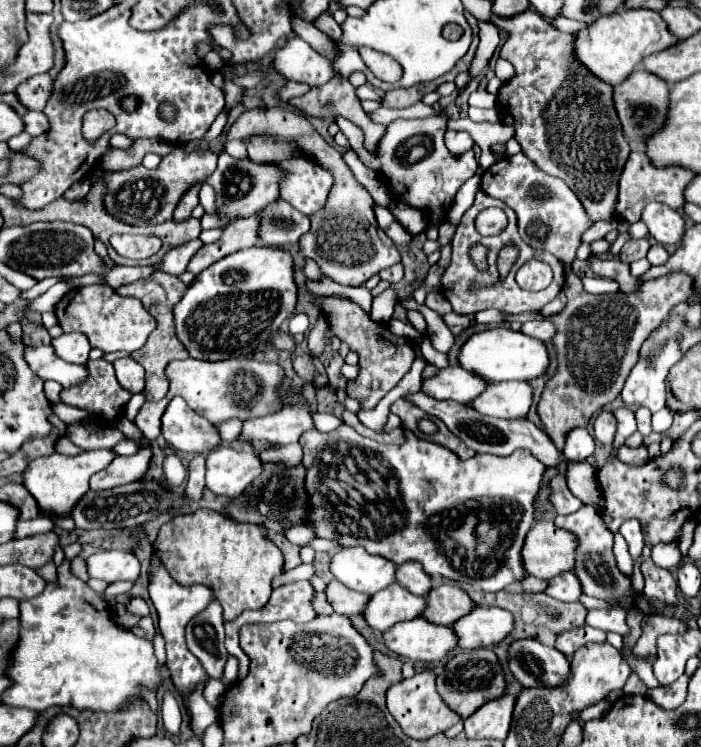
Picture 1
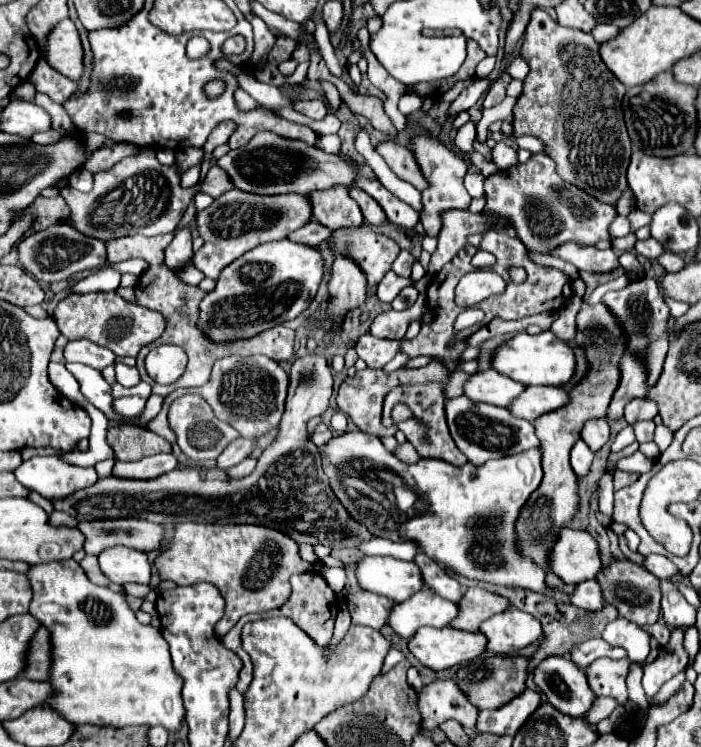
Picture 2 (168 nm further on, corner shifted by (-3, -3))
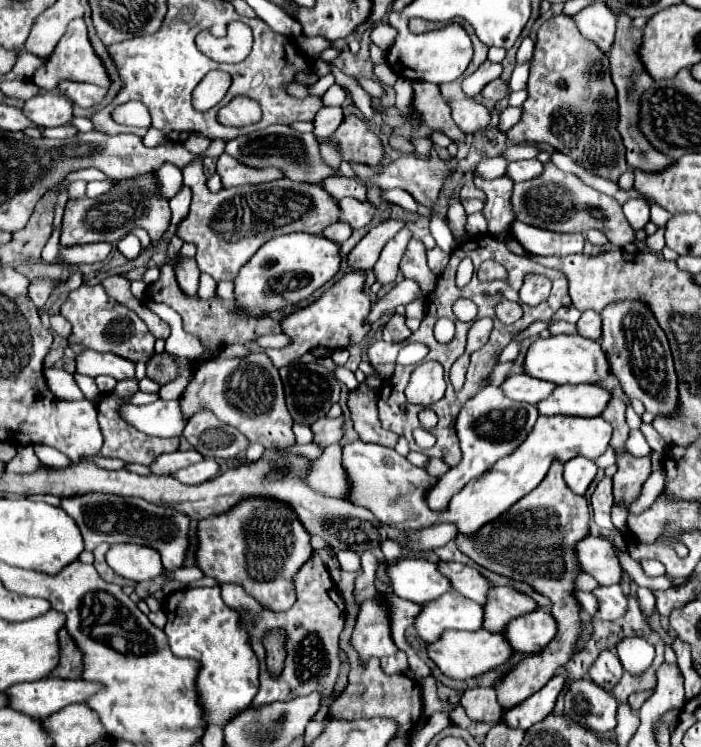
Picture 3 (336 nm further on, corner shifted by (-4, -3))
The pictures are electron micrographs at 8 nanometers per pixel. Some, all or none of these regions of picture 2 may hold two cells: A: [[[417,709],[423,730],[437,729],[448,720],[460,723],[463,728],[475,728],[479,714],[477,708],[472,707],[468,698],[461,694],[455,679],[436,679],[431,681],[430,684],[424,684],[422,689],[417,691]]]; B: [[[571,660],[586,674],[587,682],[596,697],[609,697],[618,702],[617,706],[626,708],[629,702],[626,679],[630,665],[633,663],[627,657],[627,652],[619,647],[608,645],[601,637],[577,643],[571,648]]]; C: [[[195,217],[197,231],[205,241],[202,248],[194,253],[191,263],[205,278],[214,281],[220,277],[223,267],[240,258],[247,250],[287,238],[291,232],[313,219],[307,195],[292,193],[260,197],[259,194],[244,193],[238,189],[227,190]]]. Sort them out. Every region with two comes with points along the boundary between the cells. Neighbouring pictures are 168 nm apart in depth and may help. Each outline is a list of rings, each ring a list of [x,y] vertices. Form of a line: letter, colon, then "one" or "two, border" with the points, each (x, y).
A: one
B: two, border (626, 657), (597, 657), (583, 669)
C: one

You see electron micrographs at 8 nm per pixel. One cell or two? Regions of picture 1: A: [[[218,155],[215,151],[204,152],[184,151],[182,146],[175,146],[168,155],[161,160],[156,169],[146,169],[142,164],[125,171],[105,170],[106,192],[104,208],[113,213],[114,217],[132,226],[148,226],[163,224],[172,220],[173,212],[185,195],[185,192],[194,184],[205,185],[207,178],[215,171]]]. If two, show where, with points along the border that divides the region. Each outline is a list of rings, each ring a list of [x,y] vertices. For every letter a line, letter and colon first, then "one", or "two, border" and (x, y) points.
A: one

